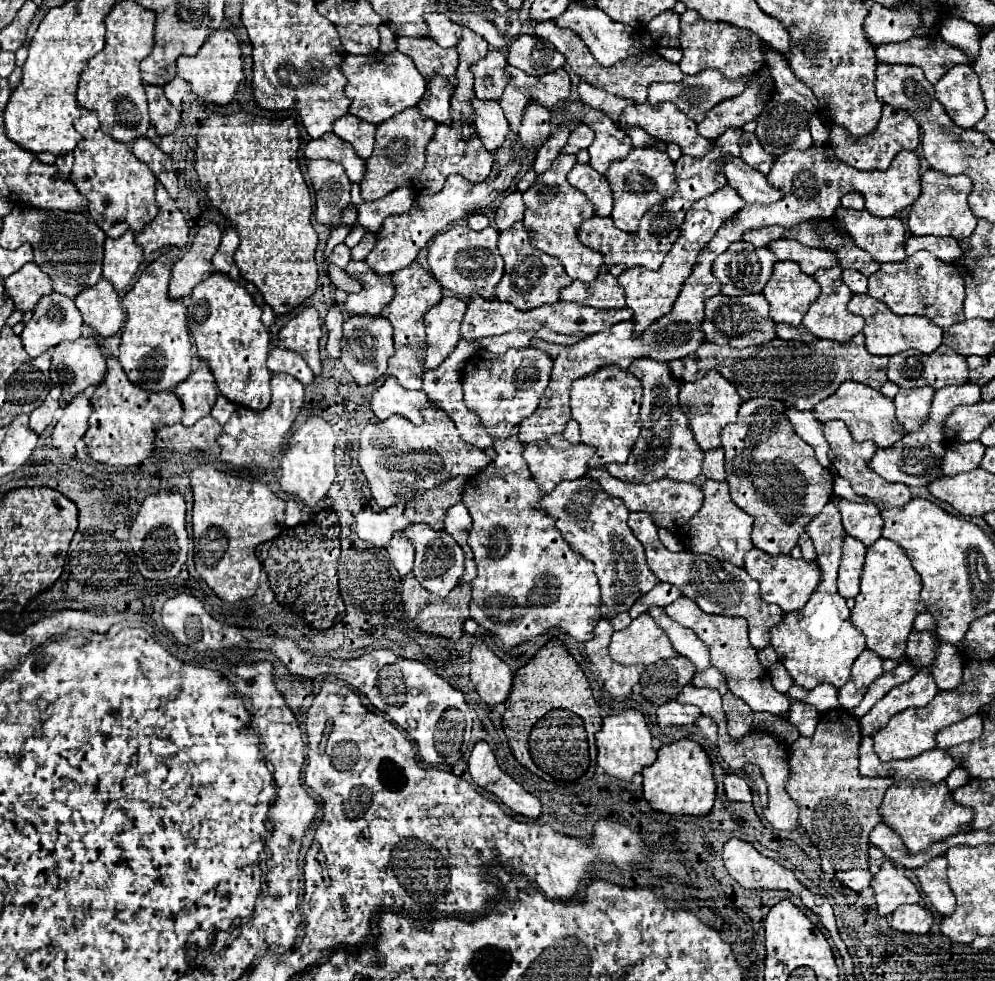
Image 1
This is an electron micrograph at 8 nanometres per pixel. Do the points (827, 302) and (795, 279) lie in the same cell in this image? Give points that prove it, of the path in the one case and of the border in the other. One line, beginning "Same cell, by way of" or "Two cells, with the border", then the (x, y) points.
Two cells, with the border (801, 324), (810, 305), (816, 302), (821, 293), (820, 286), (817, 284), (814, 276)

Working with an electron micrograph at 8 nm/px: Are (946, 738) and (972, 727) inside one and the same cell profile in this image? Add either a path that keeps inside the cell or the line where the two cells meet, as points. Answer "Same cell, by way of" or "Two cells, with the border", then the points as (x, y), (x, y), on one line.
Same cell, by way of (958, 728)

